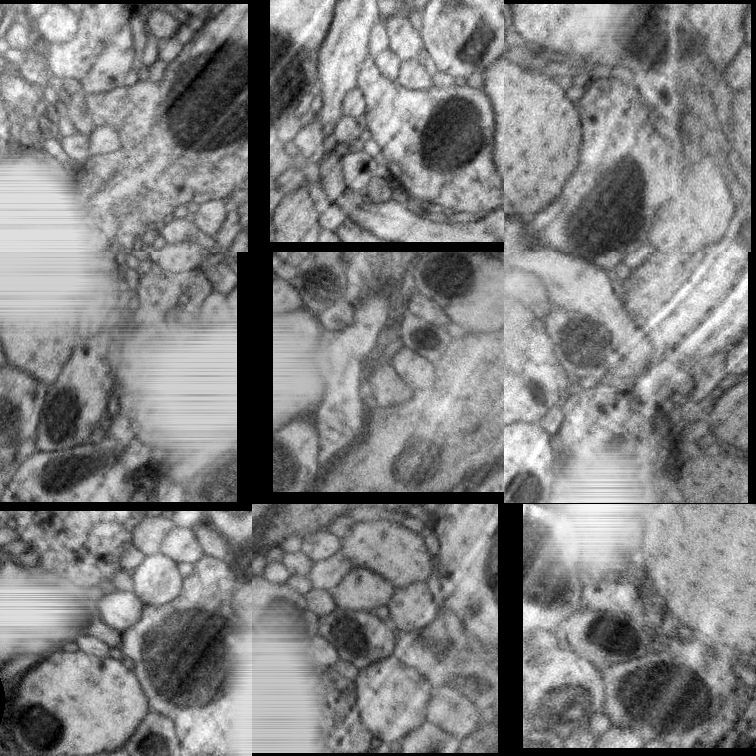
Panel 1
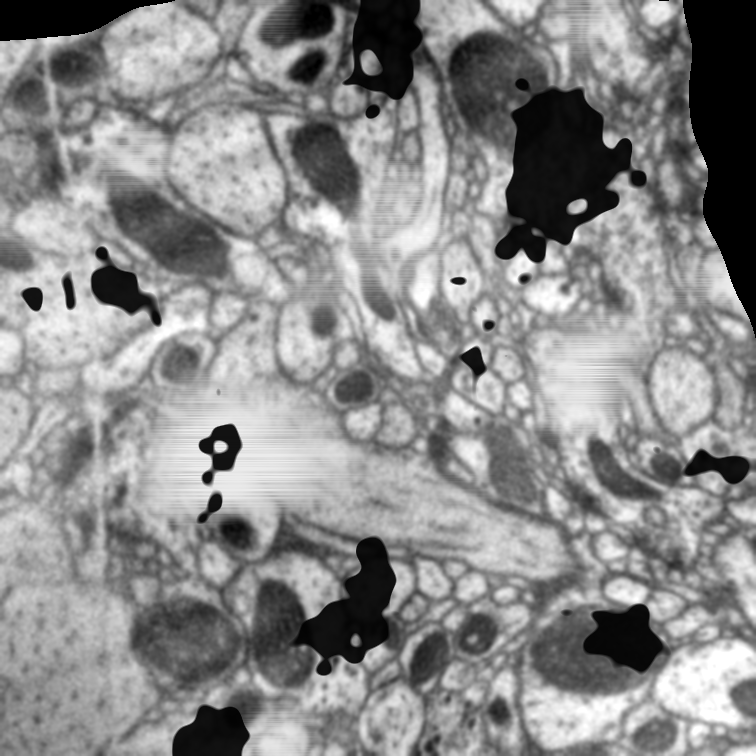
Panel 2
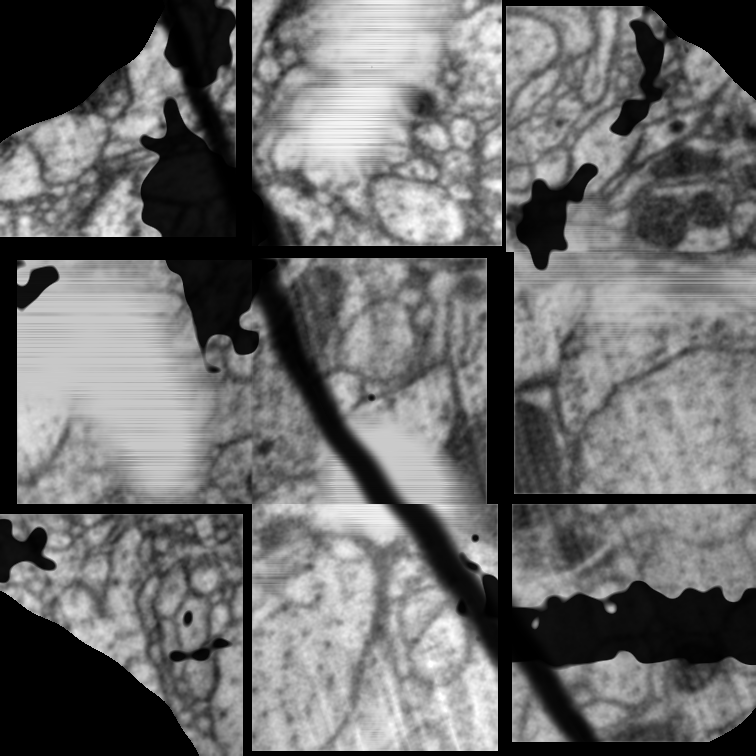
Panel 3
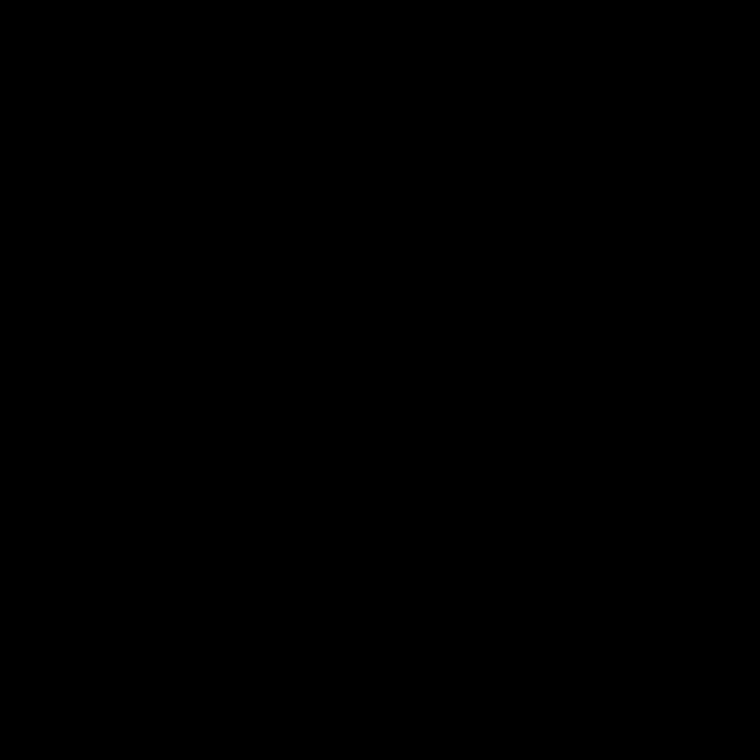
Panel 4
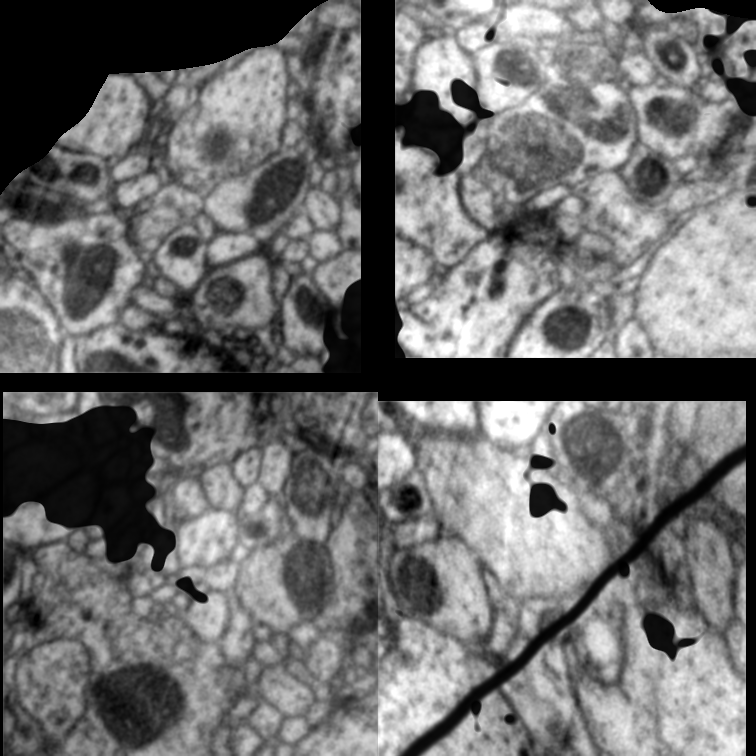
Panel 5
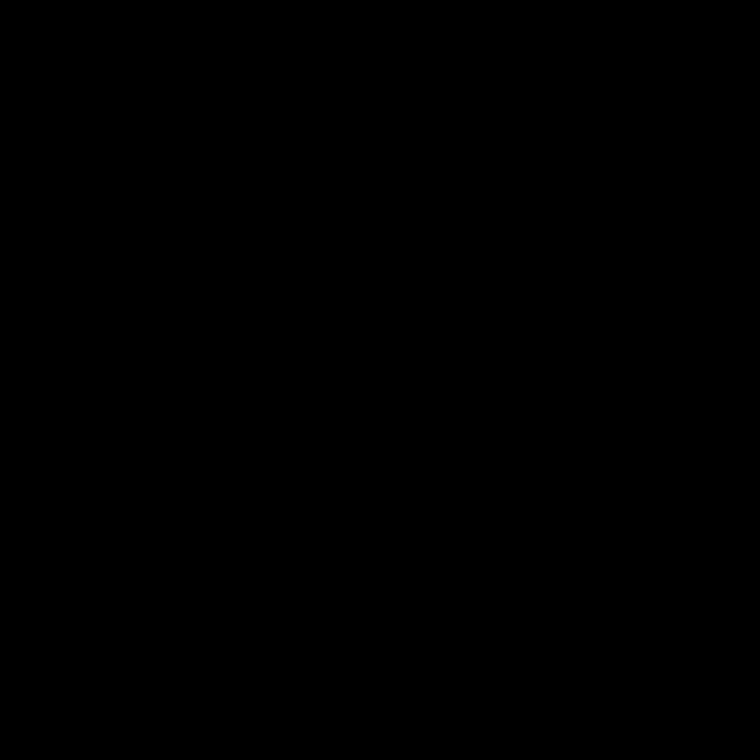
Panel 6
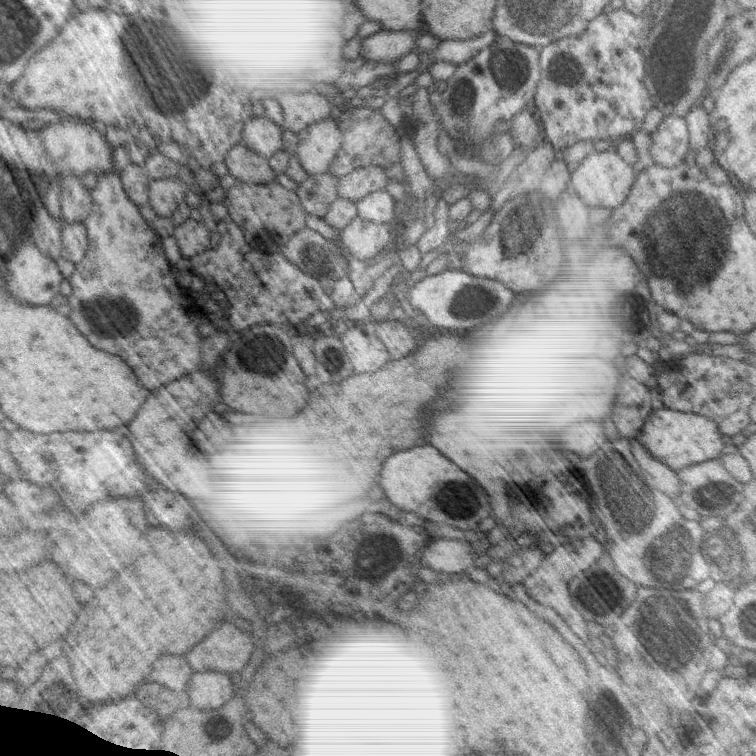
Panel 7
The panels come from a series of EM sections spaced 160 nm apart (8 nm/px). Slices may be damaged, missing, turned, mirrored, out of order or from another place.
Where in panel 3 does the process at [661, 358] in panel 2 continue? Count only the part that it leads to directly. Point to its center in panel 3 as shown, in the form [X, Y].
[70, 139]

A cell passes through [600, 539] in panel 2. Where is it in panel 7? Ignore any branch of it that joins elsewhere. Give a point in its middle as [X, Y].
[574, 216]

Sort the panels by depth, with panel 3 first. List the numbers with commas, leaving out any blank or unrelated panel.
3, 5, 7, 1, 2

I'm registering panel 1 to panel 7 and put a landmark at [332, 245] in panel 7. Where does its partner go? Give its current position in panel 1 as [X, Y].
[306, 301]

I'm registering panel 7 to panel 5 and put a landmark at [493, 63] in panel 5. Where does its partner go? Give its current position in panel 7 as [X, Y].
[706, 473]

